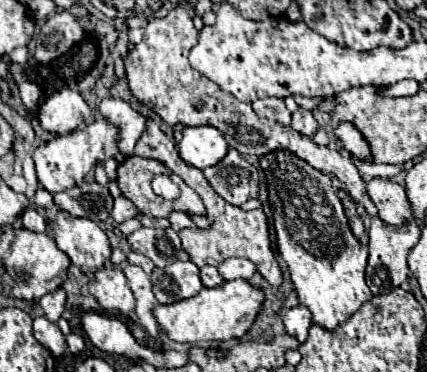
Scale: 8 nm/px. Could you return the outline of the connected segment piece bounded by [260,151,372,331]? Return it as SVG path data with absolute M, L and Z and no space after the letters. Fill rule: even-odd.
M286 151L268 153L260 157L260 163L268 179L268 201L274 213L278 251L288 263L298 301L310 309L316 325L334 331L362 303L372 299L364 279L368 249L350 231L328 175Z

